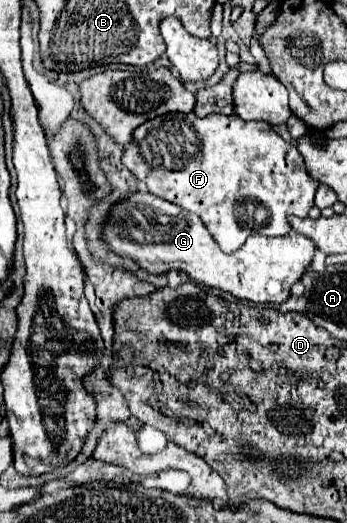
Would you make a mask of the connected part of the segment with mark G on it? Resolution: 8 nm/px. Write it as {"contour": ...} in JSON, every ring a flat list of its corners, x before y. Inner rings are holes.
{"contour":[[130,192,118,204,112,206,102,226,102,242,110,252,138,262,138,266,148,274,162,276,162,274,168,274,170,270,178,270,178,272,184,272,190,280,194,280,200,286,218,288,218,290,230,292,240,300,248,300,254,304,282,304,290,296,290,286,300,280,300,276,304,274,306,266,312,262,312,256,316,252,314,244,306,236,290,232,280,238,250,236,242,244,242,248,238,248,232,254,224,254,218,248,218,244,212,240,212,236,208,236,208,230,204,228,204,224,196,214,148,192]]}

